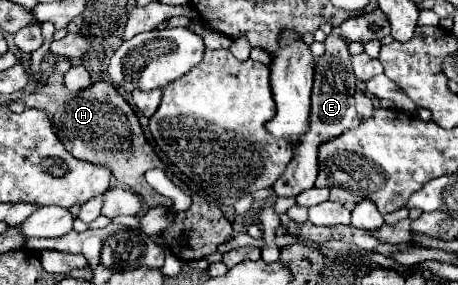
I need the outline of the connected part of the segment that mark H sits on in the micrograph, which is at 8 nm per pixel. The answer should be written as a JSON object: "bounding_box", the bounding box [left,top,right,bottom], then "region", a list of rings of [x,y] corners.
{"bounding_box":[31,58,171,208],"region":[[[61,58],[57,62],[57,68],[51,74],[49,82],[43,82],[39,94],[31,96],[31,108],[43,108],[49,114],[55,134],[75,158],[109,166],[113,176],[133,192],[141,194],[145,204],[151,208],[159,204],[171,204],[145,182],[145,172],[153,168],[163,168],[163,162],[155,154],[153,146],[145,140],[133,108],[109,82],[95,82],[91,88],[77,94],[69,92],[63,84],[63,76],[69,66],[71,64],[67,58]]]}

